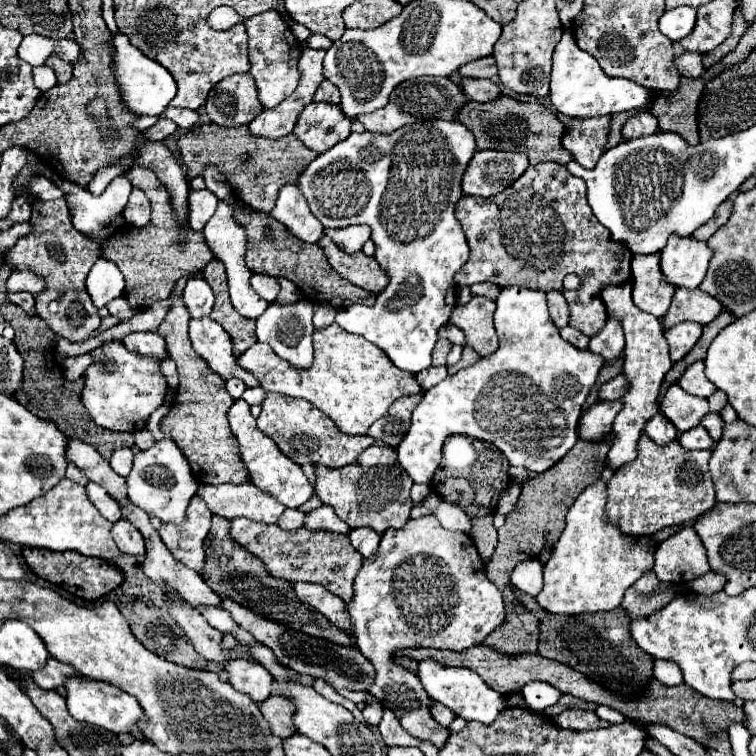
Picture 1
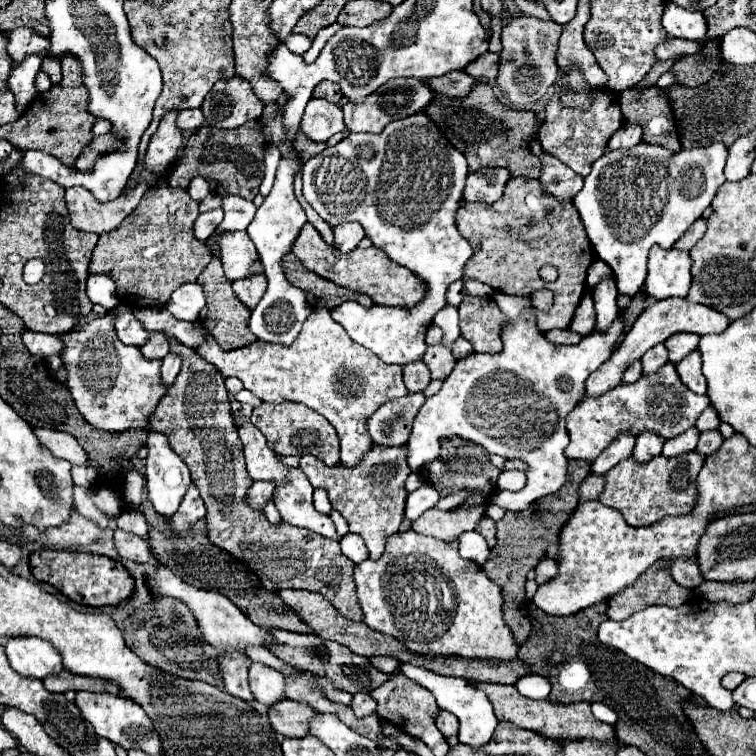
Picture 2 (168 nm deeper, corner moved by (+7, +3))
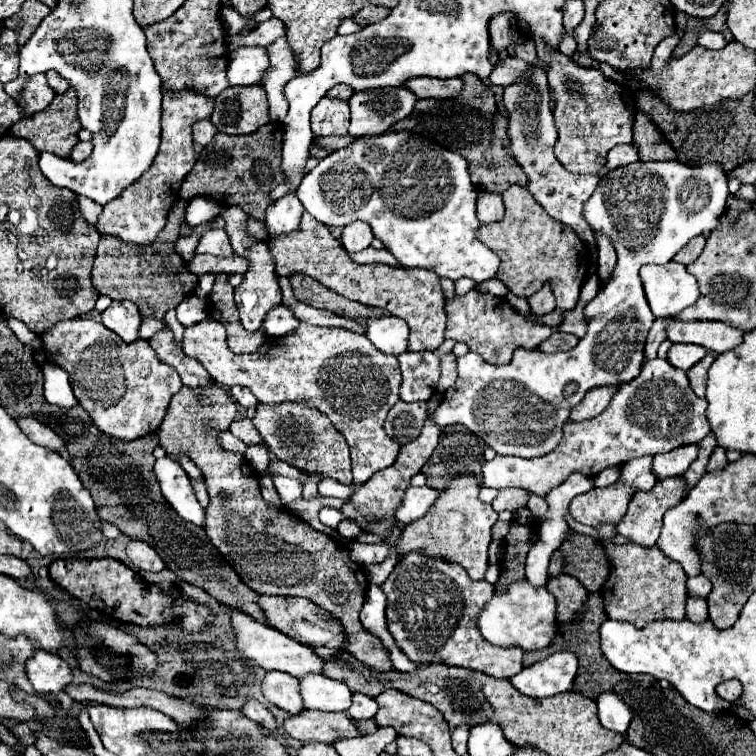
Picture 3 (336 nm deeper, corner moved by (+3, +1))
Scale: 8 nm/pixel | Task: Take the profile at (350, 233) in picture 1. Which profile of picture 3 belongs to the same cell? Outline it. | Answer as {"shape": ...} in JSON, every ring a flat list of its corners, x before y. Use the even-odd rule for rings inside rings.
{"shape":[[353,222,351,226,345,226,341,232,341,242,347,252,361,252,369,248,373,238,375,236,365,222]]}

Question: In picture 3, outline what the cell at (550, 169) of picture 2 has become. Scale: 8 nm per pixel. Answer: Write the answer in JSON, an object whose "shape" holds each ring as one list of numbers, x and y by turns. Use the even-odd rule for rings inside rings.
{"shape":[[535,64,535,70,531,70,531,76,523,76,519,82,505,88,503,104,509,112,509,152,515,158,515,162,523,168,523,172,529,178,527,190,535,196,535,200,545,208,547,214,551,214,555,220,571,226,575,234,587,244,595,246,595,236,591,226,587,224,583,216,583,204,591,198,595,192,603,172,599,174,571,174,561,168,559,160,553,154,553,146,557,142,557,128,553,124,553,114,549,108,549,84,547,74]]}

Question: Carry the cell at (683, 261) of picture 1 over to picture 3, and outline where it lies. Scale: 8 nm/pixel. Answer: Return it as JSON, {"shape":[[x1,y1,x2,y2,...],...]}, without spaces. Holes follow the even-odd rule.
{"shape":[[673,260,663,266,647,264,641,268,639,276,651,312,657,318,675,316,683,308,695,304,699,298,695,276,691,276,683,264,677,264]]}

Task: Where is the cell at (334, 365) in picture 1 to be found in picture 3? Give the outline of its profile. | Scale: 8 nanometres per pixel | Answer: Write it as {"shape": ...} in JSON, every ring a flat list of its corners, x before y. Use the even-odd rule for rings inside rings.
{"shape":[[205,318,185,328,183,350,187,356,199,360,219,386,247,386,263,404,307,402,333,422,351,448,353,486,334,489,334,480,324,478,319,483,318,495,341,498,345,502,355,486,365,484,375,472,395,462,401,446,385,434,383,422,389,408,399,402,399,362,395,356,379,352,365,336,347,328,301,322,291,336,267,338,253,354,233,354,227,348,223,324,215,318]]}

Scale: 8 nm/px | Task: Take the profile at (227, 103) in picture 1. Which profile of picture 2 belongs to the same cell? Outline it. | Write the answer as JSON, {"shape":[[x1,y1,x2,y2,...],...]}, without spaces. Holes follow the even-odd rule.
{"shape":[[241,76,219,80,201,104,205,124,215,128,239,128,247,120,257,120,263,112,263,102]]}

